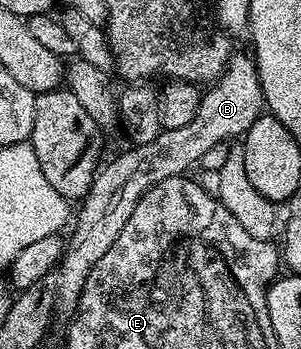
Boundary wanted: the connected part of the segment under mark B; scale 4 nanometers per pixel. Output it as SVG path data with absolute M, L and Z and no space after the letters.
M237 52L229 59L224 74L202 93L199 112L195 112L195 120L191 120L191 124L183 124L183 128L175 128L174 130L162 129L161 134L155 136L155 140L151 140L151 144L133 146L132 148L128 148L129 150L123 151L122 154L115 155L110 162L108 159L98 169L97 175L93 177L89 195L80 203L81 211L78 214L76 211L75 222L77 218L77 227L74 228L69 242L67 238L67 245L64 247L61 261L56 267L56 313L60 317L62 314L65 320L72 319L73 315L76 314L79 296L87 284L87 276L91 272L91 268L110 250L111 244L115 244L119 232L123 232L123 224L127 224L127 220L131 220L131 212L135 212L135 204L139 204L139 200L152 186L168 178L182 177L186 172L189 172L189 169L200 158L207 157L216 146L223 145L228 138L240 139L249 131L251 124L255 124L255 120L265 109L266 104L265 97L263 96L263 88L257 75L256 57L252 53L241 54L241 52Z

